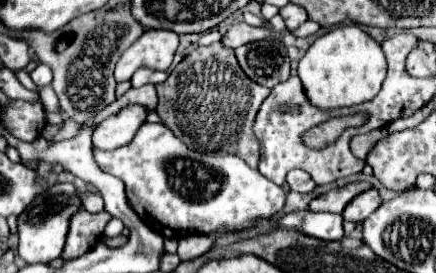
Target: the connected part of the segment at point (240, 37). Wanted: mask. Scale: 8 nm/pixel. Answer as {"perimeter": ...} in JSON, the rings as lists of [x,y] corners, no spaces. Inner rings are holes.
{"perimeter":[[[239,22],[239,24],[233,24],[221,38],[221,44],[227,46],[227,48],[239,48],[243,44],[249,44],[249,42],[255,42],[255,40],[263,40],[263,38],[269,38],[269,30],[267,28],[253,28],[245,22]]]}

